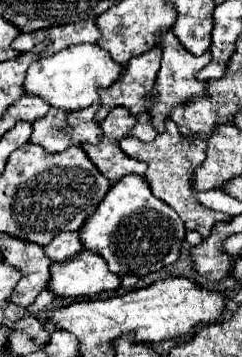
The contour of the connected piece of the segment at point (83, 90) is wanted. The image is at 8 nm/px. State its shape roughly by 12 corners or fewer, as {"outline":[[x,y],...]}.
{"outline":[[97,45],[37,59],[25,93],[73,113],[99,101],[97,89],[121,65]]}

